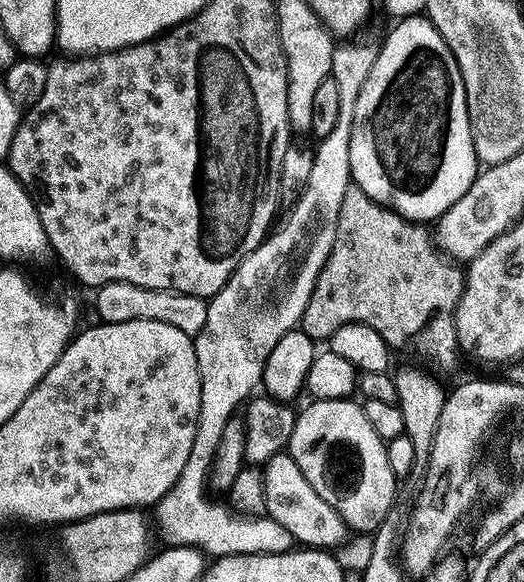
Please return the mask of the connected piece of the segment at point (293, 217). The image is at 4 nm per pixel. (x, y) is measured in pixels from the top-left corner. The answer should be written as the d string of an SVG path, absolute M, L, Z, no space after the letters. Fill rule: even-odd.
M346 41L341 45L335 46L334 49L334 73L332 82L334 82L340 89L340 121L336 125L336 129L332 129L332 133L327 139L321 140L316 147L316 154L314 156L314 168L312 169L312 177L308 177L308 185L305 191L302 192L301 197L293 204L294 207L290 211L290 216L281 223L280 226L267 238L265 243L259 245L251 255L245 259L242 264L236 269L236 273L228 281L228 285L213 299L209 300L210 308L208 309L208 325L204 325L204 329L194 339L196 349L196 357L200 361L200 377L202 378L202 400L200 401L200 421L196 429L196 445L192 445L192 457L188 457L188 465L184 467L184 473L178 484L171 489L171 491L163 497L163 499L156 505L156 512L158 511L158 523L156 519L156 531L162 539L167 548L171 547L196 547L202 554L212 559L226 558L228 556L254 556L254 555L283 555L295 548L294 538L291 533L284 529L279 522L269 517L253 517L244 516L240 513L235 513L225 502L213 503L210 500L212 491L210 488L210 474L212 467L216 461L216 449L220 445L220 437L224 437L224 429L228 426L228 421L232 421L239 414L240 408L255 394L257 387L261 388L264 383L264 376L266 373L266 362L268 357L272 357L272 349L276 349L276 345L280 345L280 341L288 334L288 332L295 330L301 324L304 317L304 309L308 309L308 301L312 301L312 293L316 289L316 281L320 277L320 273L326 268L328 257L332 253L332 249L336 245L336 229L340 221L340 209L344 205L344 193L348 193L348 189L352 185L352 176L350 174L350 142L352 141L352 129L354 128L354 118L356 117L356 101L360 101L360 89L364 89L364 81L368 81L368 73L372 73L372 65L376 65L378 60L378 53L380 50L379 44L374 43L354 43L358 41Z

